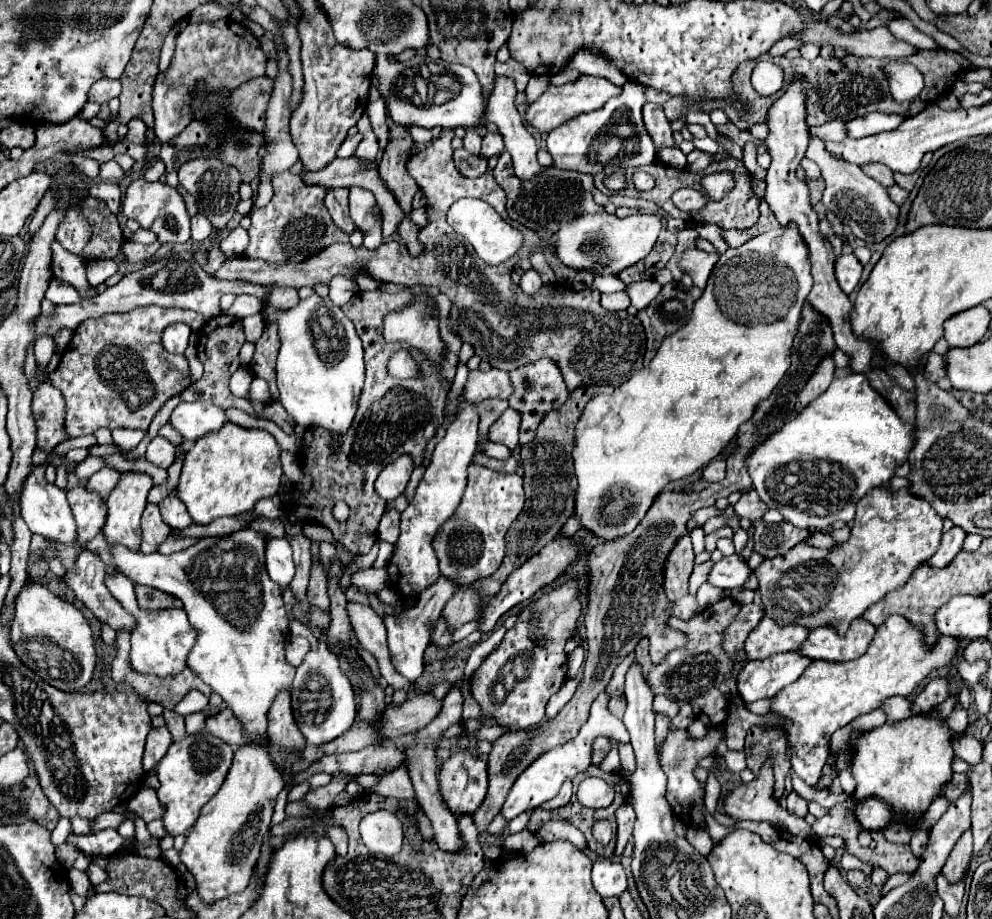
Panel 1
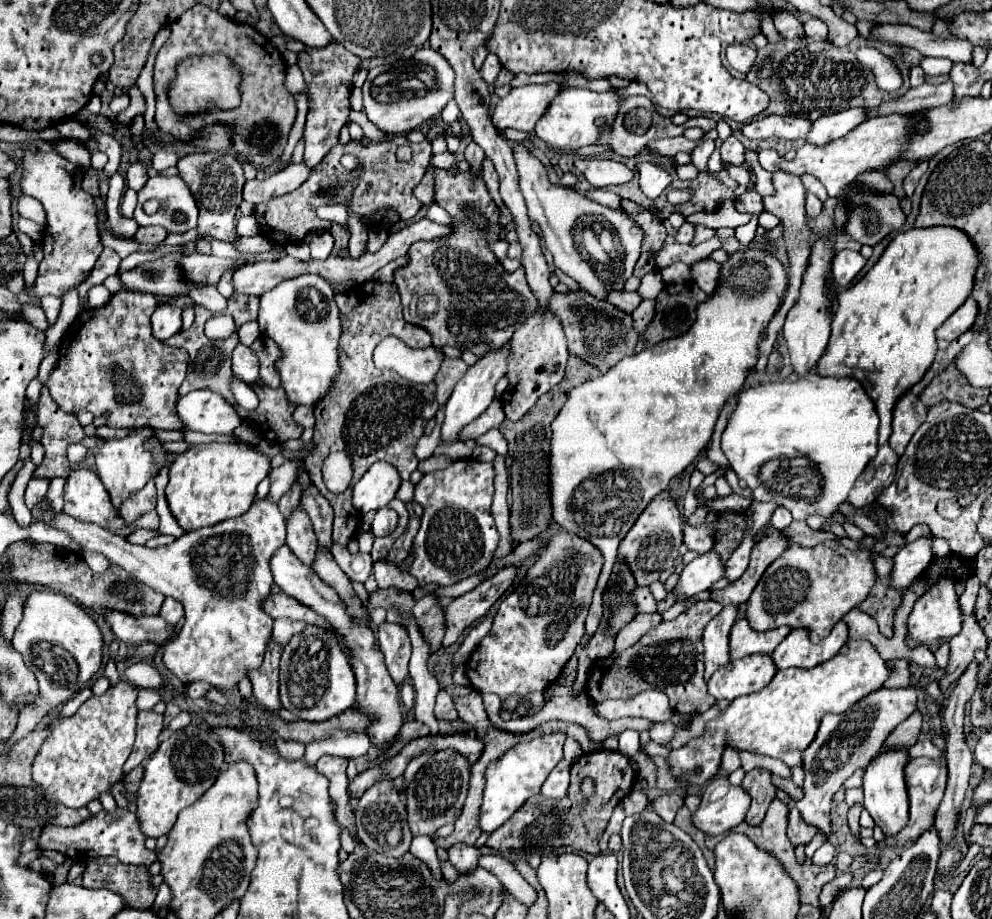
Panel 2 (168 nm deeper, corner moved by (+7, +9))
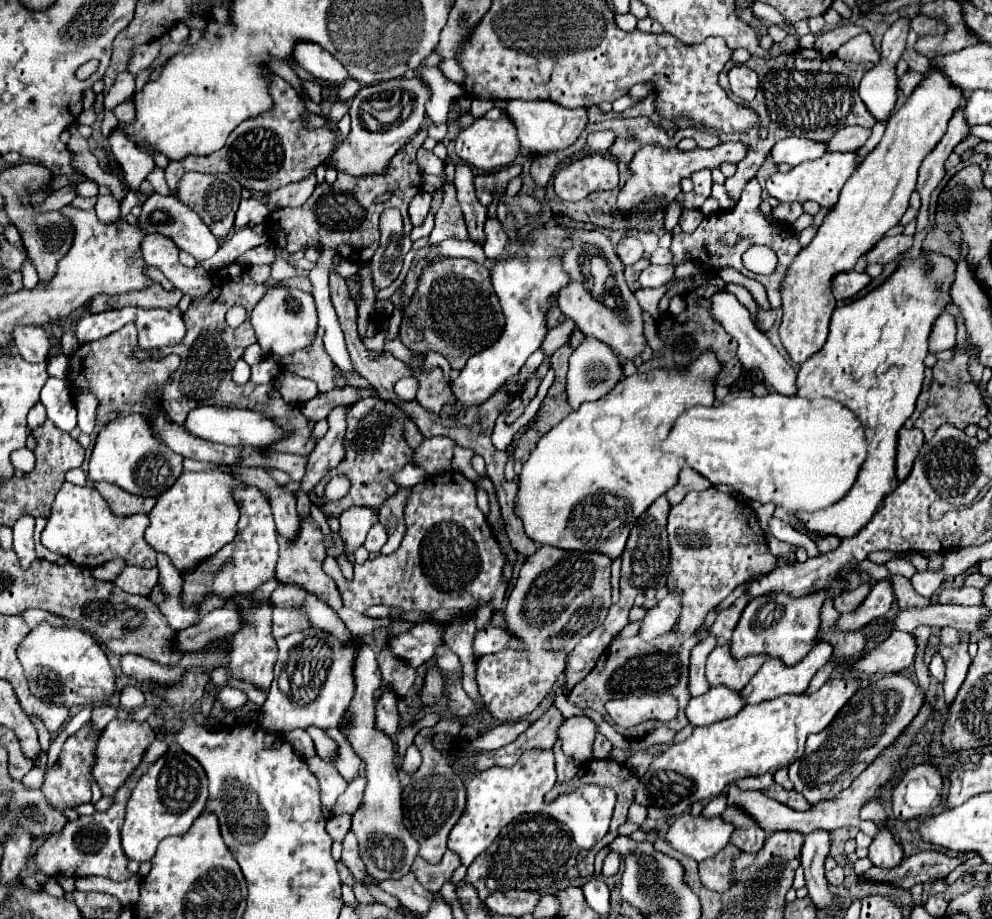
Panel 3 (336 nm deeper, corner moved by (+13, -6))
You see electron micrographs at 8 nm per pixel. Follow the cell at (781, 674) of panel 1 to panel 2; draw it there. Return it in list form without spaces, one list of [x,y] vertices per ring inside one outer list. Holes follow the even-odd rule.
[[[747,656],[731,660],[725,668],[719,668],[707,682],[707,692],[715,700],[735,700],[745,694],[763,690],[775,676],[773,660],[769,656]]]

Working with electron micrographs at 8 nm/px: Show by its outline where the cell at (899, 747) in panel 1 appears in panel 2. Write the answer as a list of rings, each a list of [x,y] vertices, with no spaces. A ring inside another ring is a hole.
[[[885,752],[879,758],[873,758],[867,766],[867,772],[863,776],[863,790],[865,790],[865,810],[871,814],[873,822],[881,828],[885,836],[899,834],[909,818],[909,800],[907,800],[907,788],[903,780],[903,768],[909,762],[907,752]]]

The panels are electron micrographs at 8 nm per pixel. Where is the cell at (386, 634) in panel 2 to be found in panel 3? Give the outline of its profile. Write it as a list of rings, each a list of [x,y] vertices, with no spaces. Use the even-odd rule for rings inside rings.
[[[383,687],[383,695],[377,703],[377,725],[387,735],[397,733],[399,727],[399,713],[397,713],[397,697],[391,687]]]

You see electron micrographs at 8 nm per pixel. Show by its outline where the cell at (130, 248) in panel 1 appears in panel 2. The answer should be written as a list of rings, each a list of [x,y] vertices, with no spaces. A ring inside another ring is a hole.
[[[143,226],[137,230],[135,240],[139,244],[161,244],[167,238],[167,230],[163,226]]]

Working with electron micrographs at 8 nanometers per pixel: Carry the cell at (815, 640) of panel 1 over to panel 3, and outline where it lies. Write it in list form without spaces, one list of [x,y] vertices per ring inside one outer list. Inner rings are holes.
[[[823,641],[797,665],[785,665],[783,659],[767,659],[747,687],[743,687],[741,695],[747,703],[761,703],[787,693],[805,693],[811,677],[831,659],[831,653],[833,647]]]

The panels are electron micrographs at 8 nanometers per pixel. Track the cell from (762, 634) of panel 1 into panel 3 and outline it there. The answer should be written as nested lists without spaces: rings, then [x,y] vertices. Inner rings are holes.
[[[717,645],[707,659],[707,681],[711,685],[743,689],[767,659],[769,655],[751,655],[735,659],[729,645]]]

